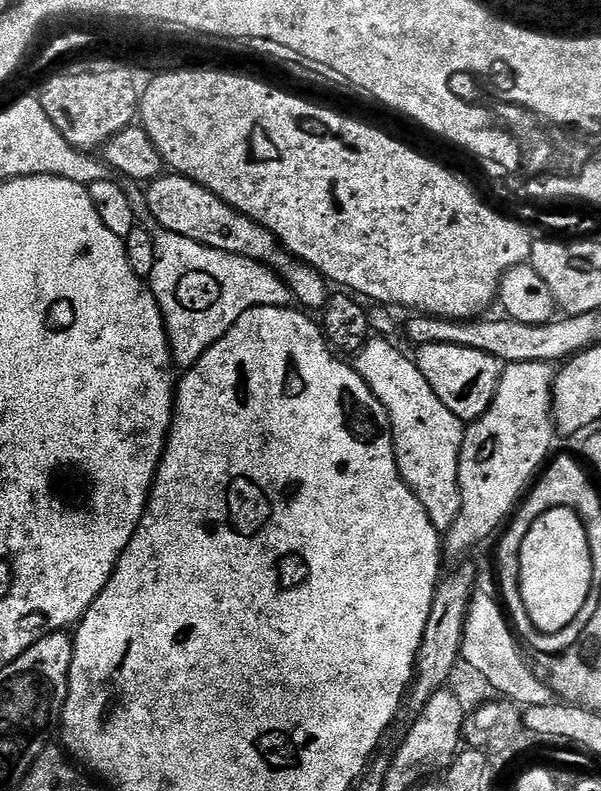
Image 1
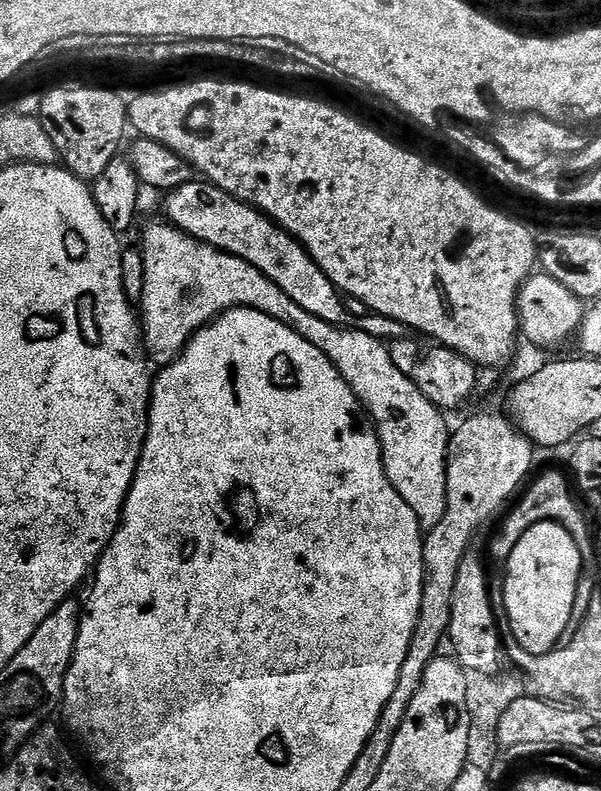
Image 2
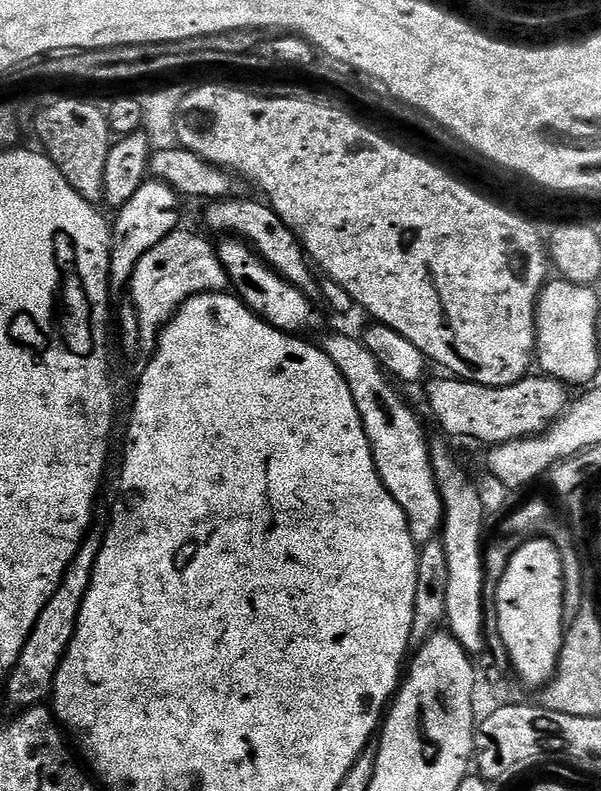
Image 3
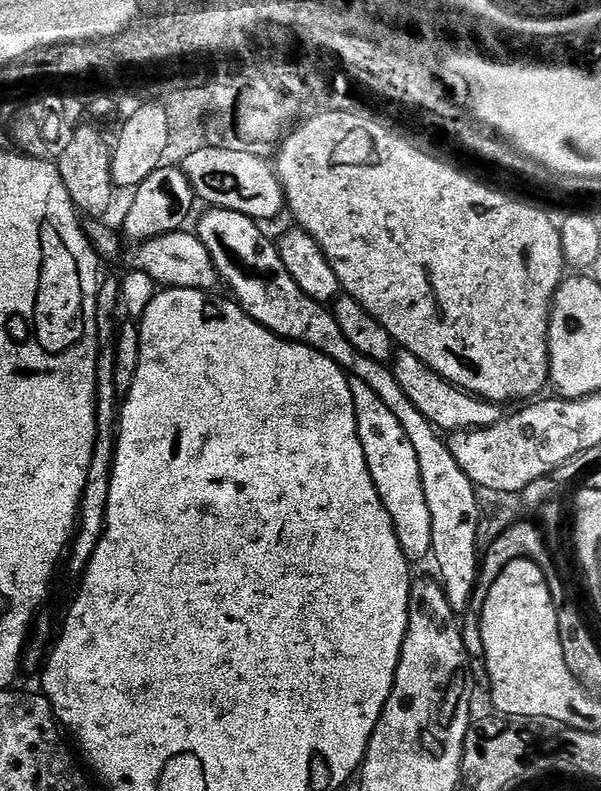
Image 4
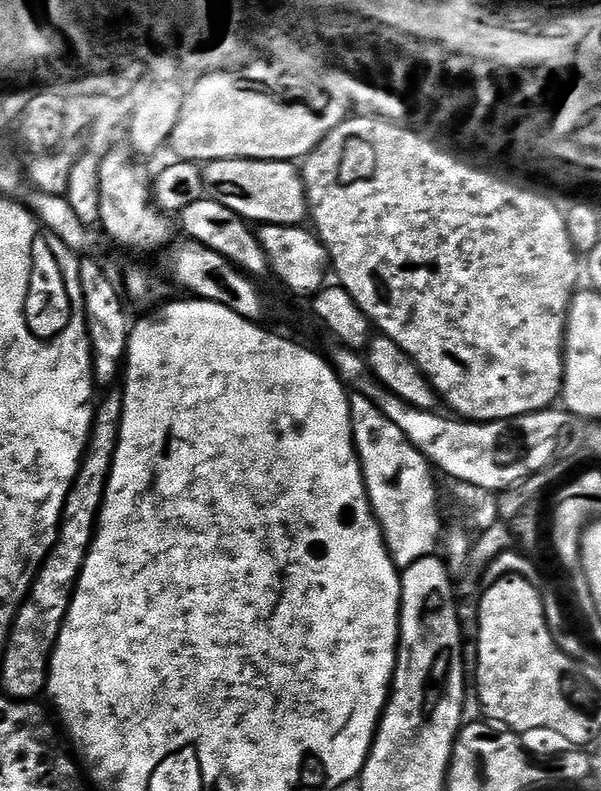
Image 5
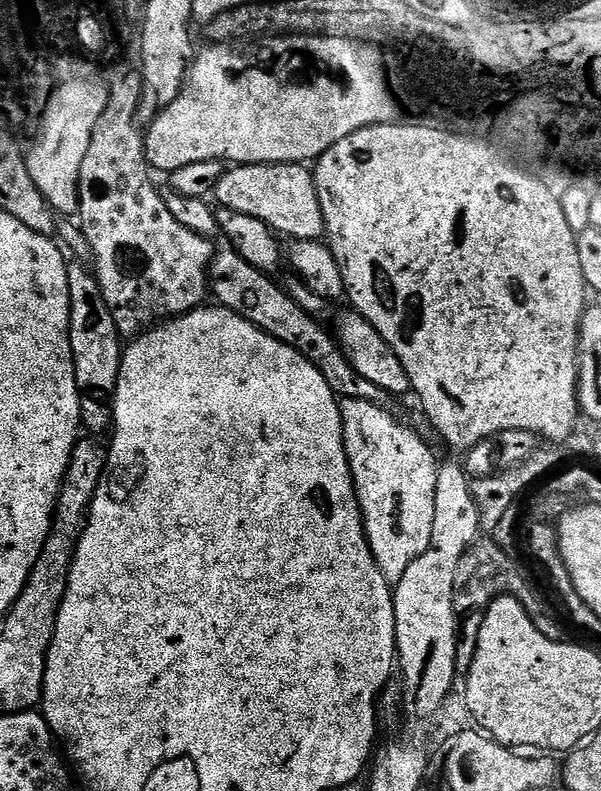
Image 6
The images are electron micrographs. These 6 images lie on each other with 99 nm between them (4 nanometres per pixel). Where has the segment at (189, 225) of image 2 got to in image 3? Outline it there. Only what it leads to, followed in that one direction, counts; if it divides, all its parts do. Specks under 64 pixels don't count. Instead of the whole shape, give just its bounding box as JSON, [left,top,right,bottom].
[204,197,322,301]

